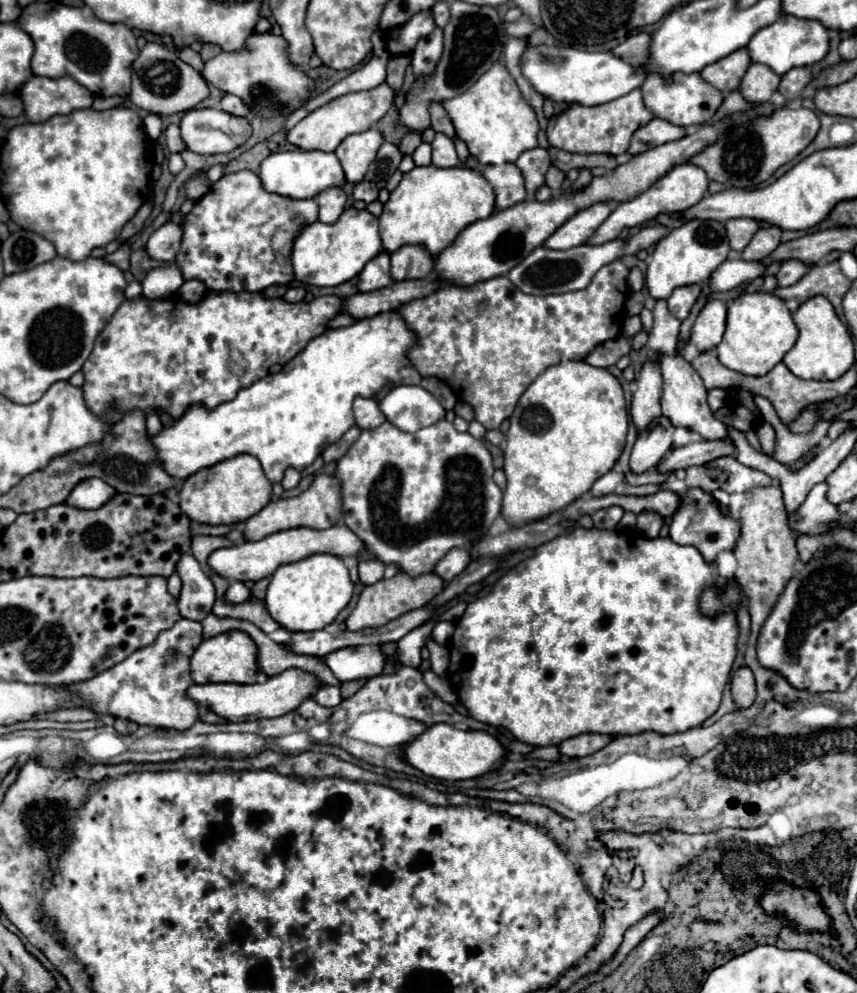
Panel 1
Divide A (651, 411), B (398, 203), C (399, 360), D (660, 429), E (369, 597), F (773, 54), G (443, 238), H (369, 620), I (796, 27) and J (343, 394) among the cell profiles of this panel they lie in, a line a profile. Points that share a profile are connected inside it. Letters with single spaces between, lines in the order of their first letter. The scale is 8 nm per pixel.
A
B G
C J
D
E H
F I

